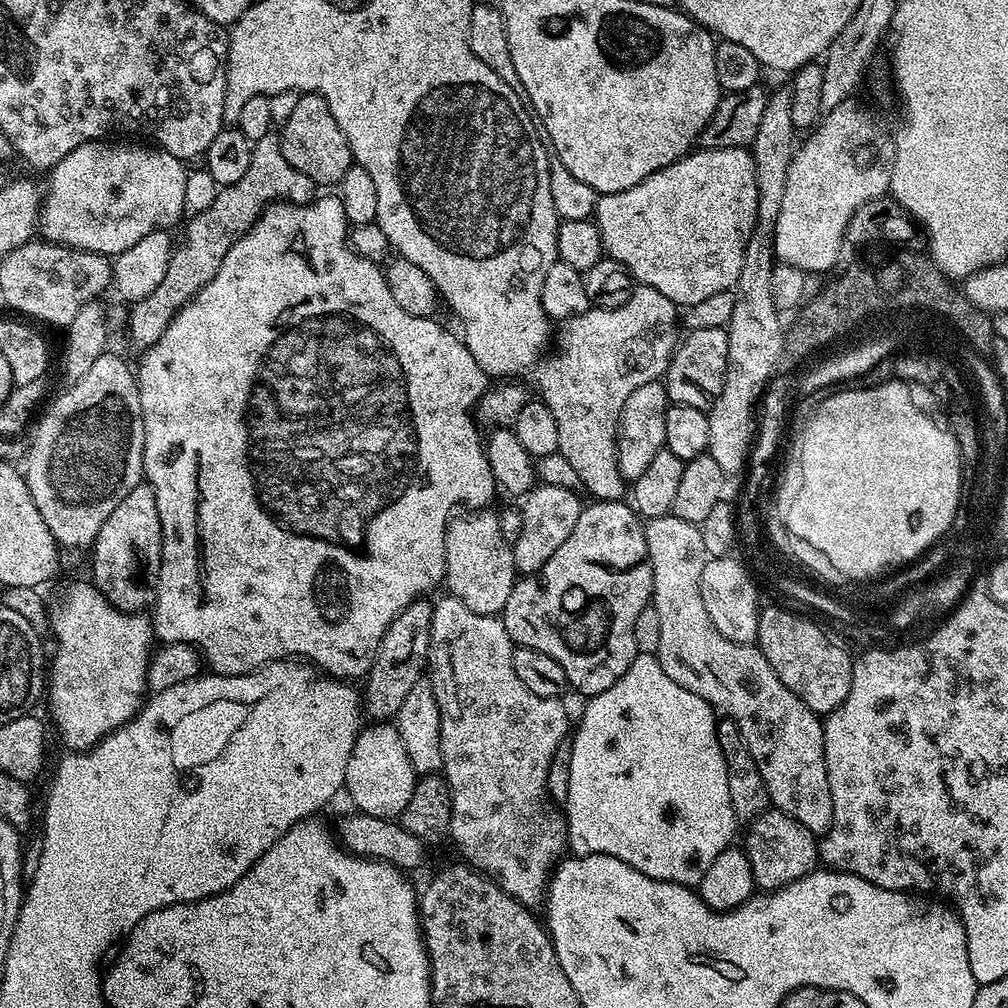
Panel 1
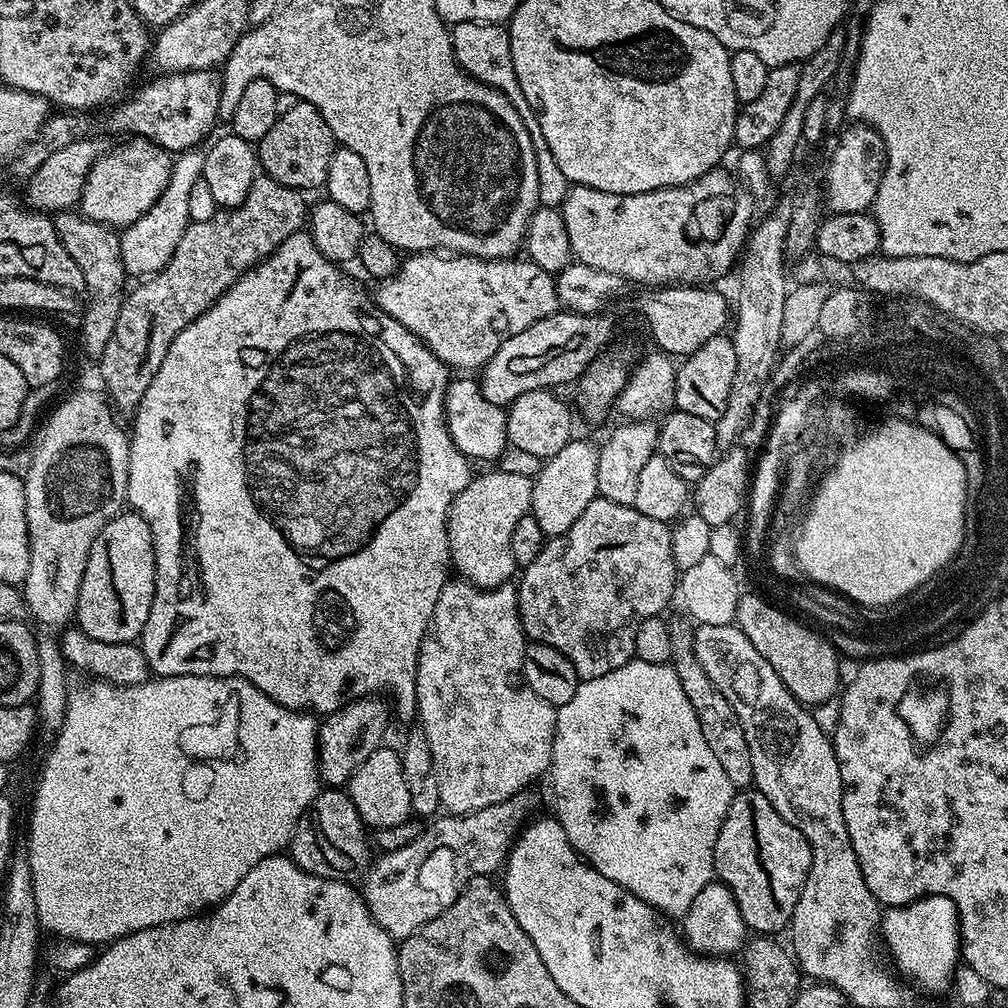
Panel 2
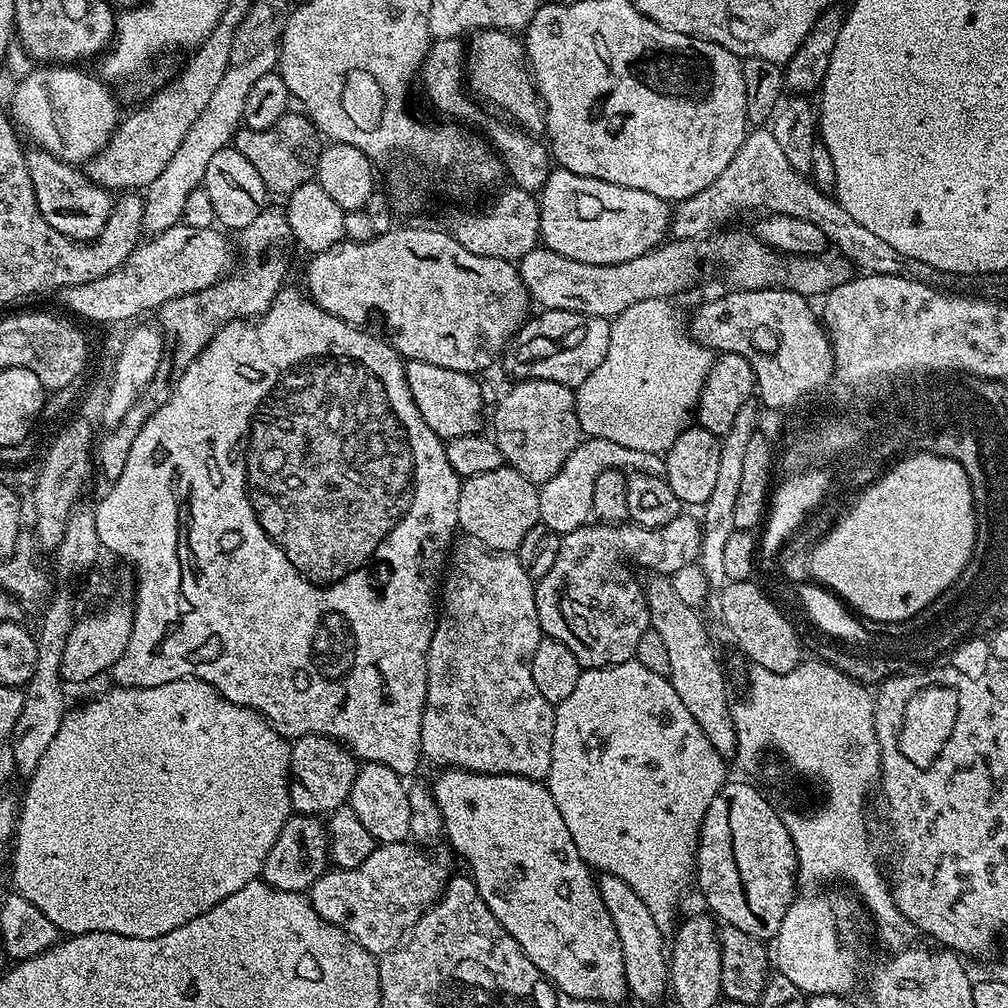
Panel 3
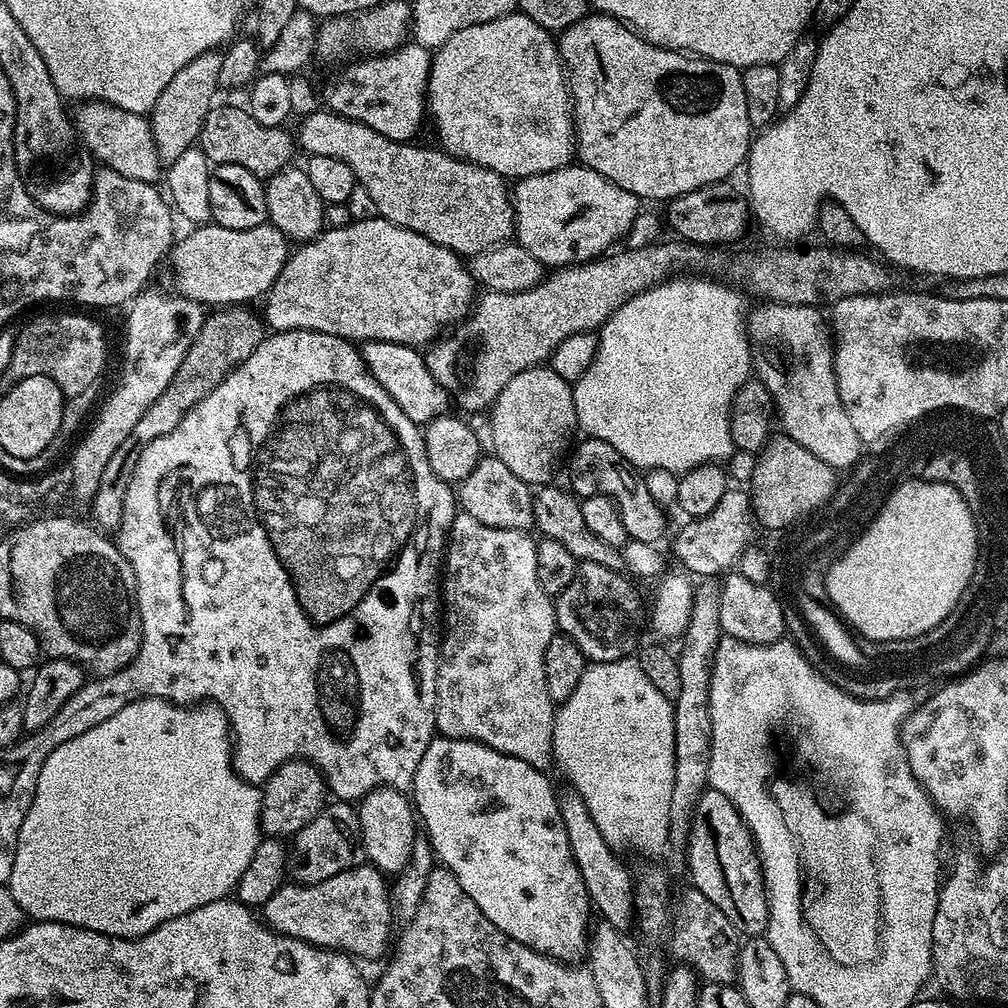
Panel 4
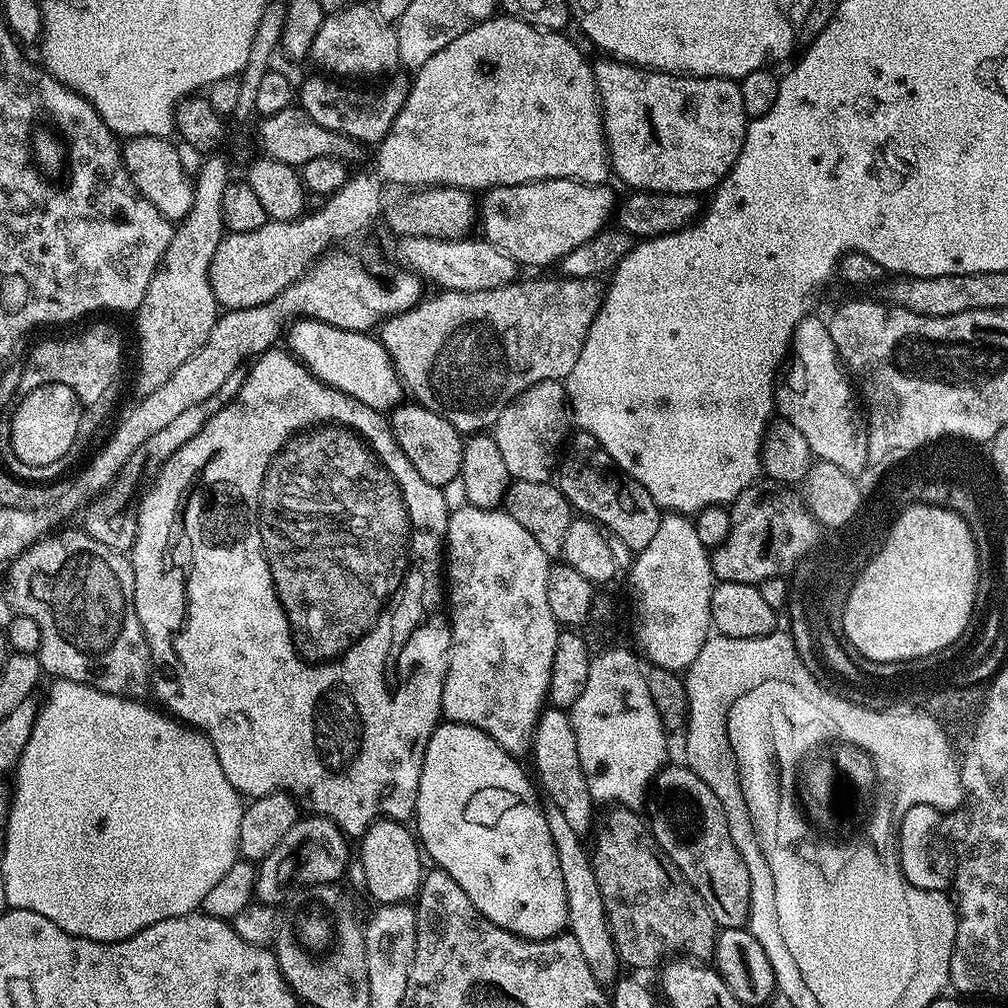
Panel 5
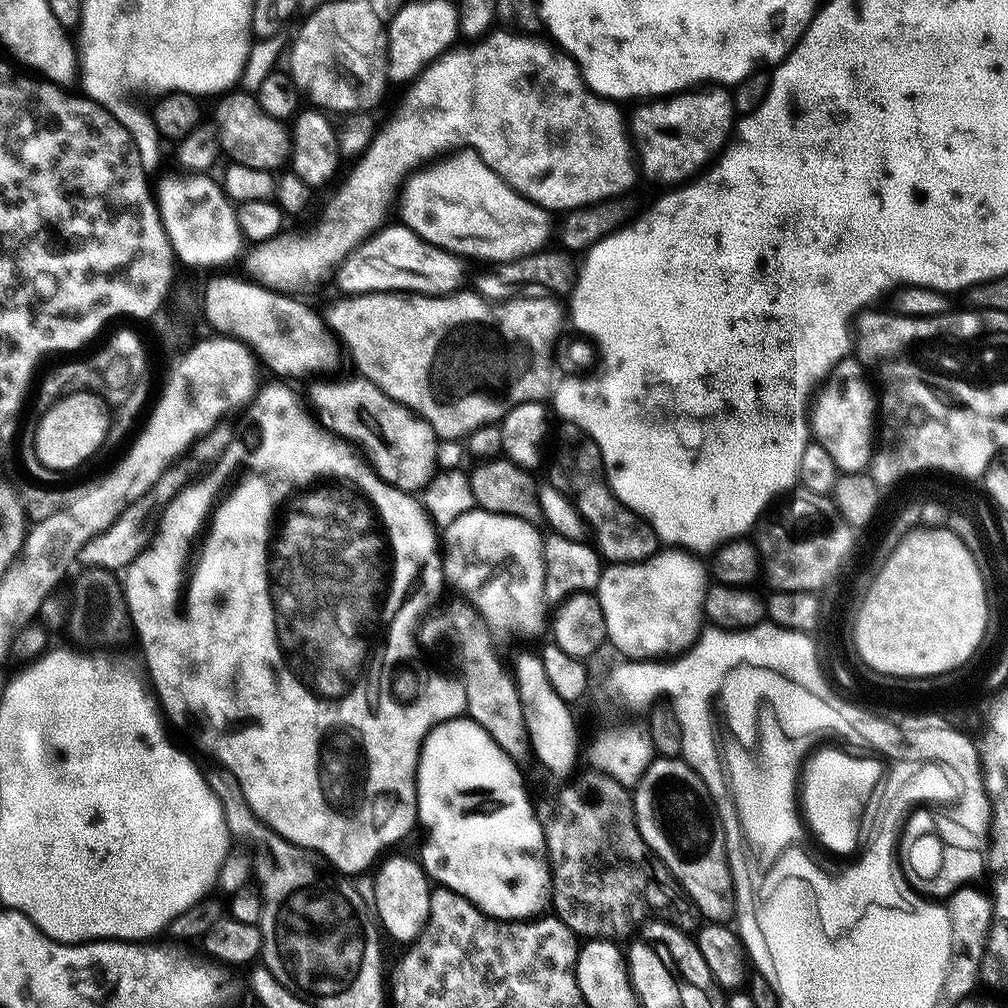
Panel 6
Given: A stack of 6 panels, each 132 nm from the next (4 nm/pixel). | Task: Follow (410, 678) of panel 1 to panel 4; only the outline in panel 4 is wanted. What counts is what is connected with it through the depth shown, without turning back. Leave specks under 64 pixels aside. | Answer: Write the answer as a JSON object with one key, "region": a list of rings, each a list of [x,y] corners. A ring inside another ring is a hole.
{"region":[[[287,760],[277,766],[262,785],[261,833],[268,838],[291,838],[323,810],[325,803],[326,785],[320,769],[307,760]]]}

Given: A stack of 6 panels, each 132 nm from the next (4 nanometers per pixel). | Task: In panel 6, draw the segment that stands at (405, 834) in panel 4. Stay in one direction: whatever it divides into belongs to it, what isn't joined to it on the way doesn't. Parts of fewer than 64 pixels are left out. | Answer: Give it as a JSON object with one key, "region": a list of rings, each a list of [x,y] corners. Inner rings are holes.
{"region":[[[391,856],[381,859],[375,869],[376,881],[372,884],[373,901],[371,900],[374,905],[374,916],[385,933],[388,931],[396,940],[411,942],[416,939],[416,935],[422,931],[428,921],[433,885],[428,879],[428,873],[420,865],[419,859]]]}

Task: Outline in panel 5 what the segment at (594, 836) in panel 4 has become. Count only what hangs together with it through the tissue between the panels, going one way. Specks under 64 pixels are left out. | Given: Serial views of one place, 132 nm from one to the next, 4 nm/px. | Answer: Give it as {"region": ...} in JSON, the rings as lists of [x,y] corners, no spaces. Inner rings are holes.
{"region":[[[545,707],[536,723],[536,732],[532,735],[530,757],[536,763],[536,774],[539,785],[549,797],[551,804],[562,810],[571,829],[584,834],[594,824],[594,801],[590,794],[590,786],[586,786],[586,774],[582,774],[582,766],[578,762],[578,742],[574,738],[574,726],[571,715],[563,708]]]}

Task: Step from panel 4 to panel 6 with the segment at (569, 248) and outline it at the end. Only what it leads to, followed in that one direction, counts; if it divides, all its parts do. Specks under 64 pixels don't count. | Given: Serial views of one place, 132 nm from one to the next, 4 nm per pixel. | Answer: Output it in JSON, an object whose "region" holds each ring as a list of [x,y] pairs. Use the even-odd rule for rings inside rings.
{"region":[[[457,150],[437,162],[431,163],[423,170],[417,170],[408,177],[406,183],[403,185],[402,191],[398,196],[398,212],[400,208],[399,219],[402,221],[404,227],[414,230],[414,234],[421,236],[426,242],[430,242],[434,246],[438,246],[447,252],[453,252],[456,256],[461,258],[469,258],[473,256],[476,260],[492,260],[491,262],[503,262],[505,260],[517,260],[523,256],[529,256],[535,252],[541,251],[545,247],[544,244],[548,240],[548,235],[553,235],[554,232],[554,216],[548,209],[538,206],[534,202],[530,202],[525,196],[520,196],[511,188],[501,176],[494,170],[490,170],[490,166],[486,166],[484,159],[471,150]]]}

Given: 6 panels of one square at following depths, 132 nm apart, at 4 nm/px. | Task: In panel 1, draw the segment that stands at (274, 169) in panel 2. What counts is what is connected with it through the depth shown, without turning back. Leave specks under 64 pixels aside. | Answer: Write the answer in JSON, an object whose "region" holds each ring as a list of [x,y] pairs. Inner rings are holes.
{"region":[[[305,92],[295,99],[284,120],[284,129],[278,132],[282,155],[286,157],[286,162],[290,162],[290,166],[294,166],[294,170],[302,170],[302,174],[306,174],[306,178],[310,178],[313,184],[339,186],[346,170],[350,170],[354,163],[346,134],[342,134],[342,126],[334,122],[334,114],[330,114],[326,98]]]}

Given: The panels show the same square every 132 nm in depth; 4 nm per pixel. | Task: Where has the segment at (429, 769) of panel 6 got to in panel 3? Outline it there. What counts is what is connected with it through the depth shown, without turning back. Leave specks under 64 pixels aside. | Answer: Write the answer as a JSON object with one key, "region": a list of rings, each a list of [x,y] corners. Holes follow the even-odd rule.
{"region":[[[449,768],[441,773],[436,781],[431,781],[430,787],[442,810],[443,835],[446,840],[448,836],[449,842],[447,841],[447,843],[454,849],[455,855],[464,856],[465,862],[468,863],[467,871],[470,873],[472,881],[478,886],[478,894],[482,894],[482,902],[486,902],[486,906],[490,906],[490,914],[494,914],[494,918],[498,918],[500,925],[519,942],[526,958],[530,958],[530,962],[534,962],[534,966],[538,966],[540,973],[567,996],[573,996],[579,1000],[599,1000],[601,1002],[627,997],[629,995],[628,983],[624,977],[622,946],[618,942],[616,927],[606,910],[606,902],[602,902],[600,897],[597,877],[594,875],[593,869],[589,868],[588,863],[578,854],[578,846],[574,846],[574,842],[570,838],[570,830],[566,830],[566,822],[562,822],[562,814],[558,814],[558,806],[554,806],[554,798],[550,794],[547,783],[532,780],[529,776],[511,776],[510,774],[487,776],[481,772],[463,772],[461,768]]]}

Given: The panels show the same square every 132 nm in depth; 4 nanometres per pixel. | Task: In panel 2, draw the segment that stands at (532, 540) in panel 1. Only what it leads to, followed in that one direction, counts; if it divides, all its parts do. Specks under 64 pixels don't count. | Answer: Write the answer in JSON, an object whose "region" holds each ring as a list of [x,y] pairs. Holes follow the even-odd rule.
{"region":[[[573,438],[566,446],[562,446],[562,450],[558,450],[558,454],[549,456],[544,461],[544,468],[532,482],[532,511],[530,514],[538,518],[538,526],[542,526],[545,537],[551,538],[566,534],[566,530],[570,530],[570,526],[578,522],[578,514],[582,514],[582,510],[586,510],[586,506],[590,506],[590,502],[597,499],[596,467],[599,457],[600,450],[595,443],[592,445],[588,440]]]}

